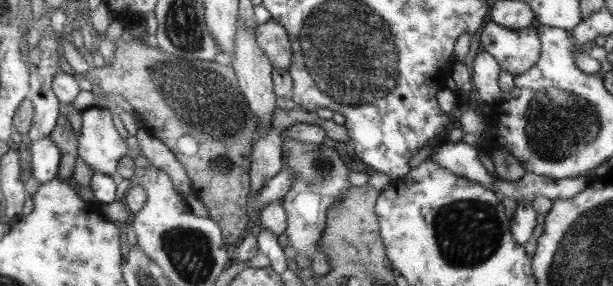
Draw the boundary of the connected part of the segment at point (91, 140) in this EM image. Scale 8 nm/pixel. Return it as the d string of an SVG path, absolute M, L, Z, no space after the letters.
M94 105L81 112L81 121L77 137L78 158L91 166L94 172L117 177L117 168L127 153L127 145L119 137L111 113Z

